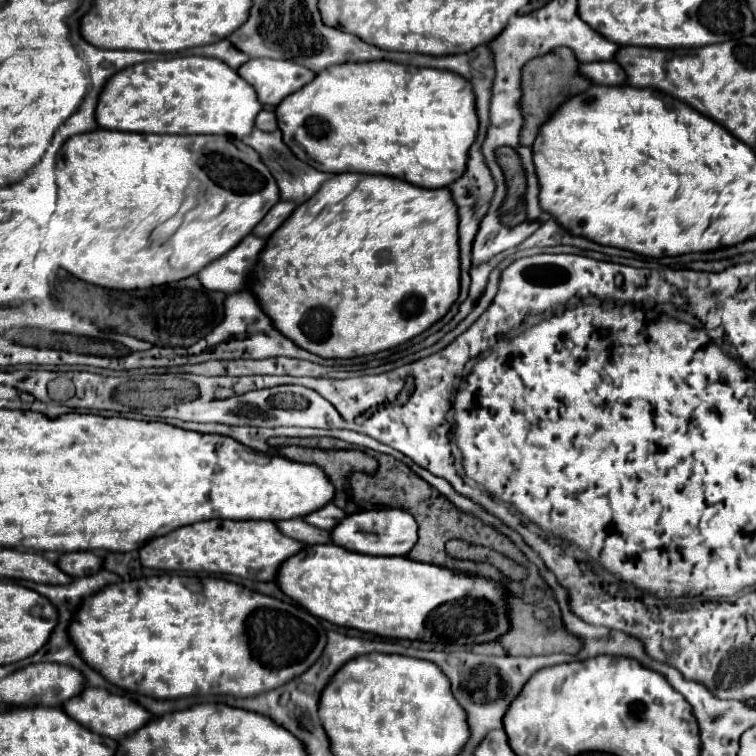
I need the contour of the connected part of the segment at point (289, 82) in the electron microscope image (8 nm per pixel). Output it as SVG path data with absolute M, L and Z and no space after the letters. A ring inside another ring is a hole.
M250 59L238 67L238 75L254 87L262 105L278 105L284 97L314 79L314 73L292 61Z

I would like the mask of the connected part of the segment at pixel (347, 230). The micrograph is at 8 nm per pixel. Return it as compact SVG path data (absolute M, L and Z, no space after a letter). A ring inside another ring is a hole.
M338 173L332 179L328 179L312 199L298 205L296 211L284 221L284 225L278 227L268 237L264 251L260 253L260 263L250 275L250 291L260 299L260 307L264 307L264 313L272 319L272 323L276 323L276 329L282 335L288 335L288 339L292 339L298 347L304 347L310 353L316 353L324 359L350 359L350 357L372 355L372 353L402 345L408 339L420 335L440 317L444 317L450 305L458 299L460 251L456 243L456 231L458 231L456 205L452 203L452 195L446 187L444 189L420 189L402 179L394 179L386 175Z

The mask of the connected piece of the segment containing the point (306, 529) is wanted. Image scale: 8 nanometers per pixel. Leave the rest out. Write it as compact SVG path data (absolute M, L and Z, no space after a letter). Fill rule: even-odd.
M290 519L290 521L276 521L278 529L304 543L304 545L316 545L316 543L330 543L330 533L328 531L322 531L318 527L312 527L308 523L304 523L304 519Z

